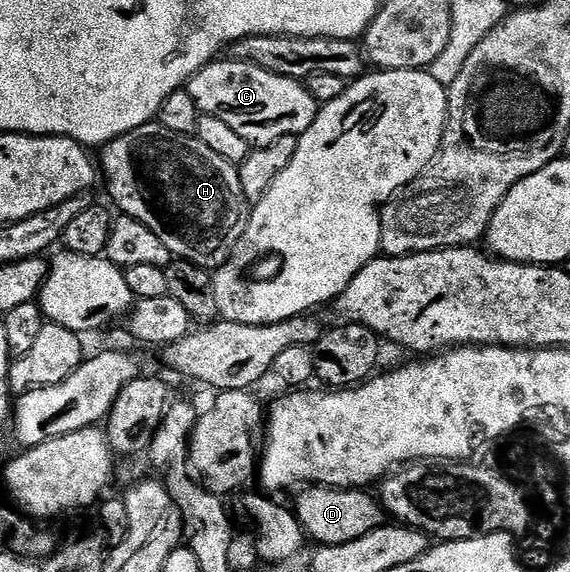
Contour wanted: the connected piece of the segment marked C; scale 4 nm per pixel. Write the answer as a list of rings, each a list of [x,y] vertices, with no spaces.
[[[215,60],[200,72],[196,72],[196,76],[188,83],[190,95],[192,100],[196,100],[202,114],[216,116],[216,120],[224,120],[224,124],[230,125],[238,135],[244,136],[244,140],[249,142],[251,147],[267,146],[272,144],[272,140],[280,140],[280,136],[302,134],[316,120],[320,104],[312,96],[309,85],[303,84],[296,78],[268,72],[251,62],[222,61]]]

